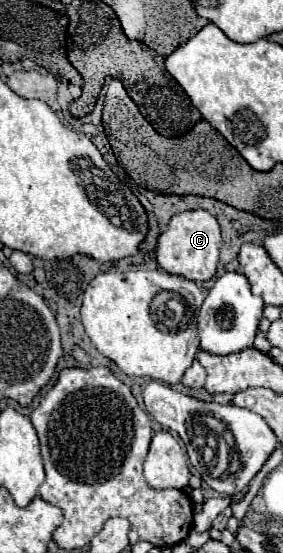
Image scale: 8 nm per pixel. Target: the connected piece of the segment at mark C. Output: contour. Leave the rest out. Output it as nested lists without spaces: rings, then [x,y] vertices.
[[[206,210],[180,212],[168,222],[168,228],[160,234],[156,260],[158,266],[170,274],[178,274],[194,282],[204,282],[216,274],[220,244],[220,224],[212,214],[208,214]]]

